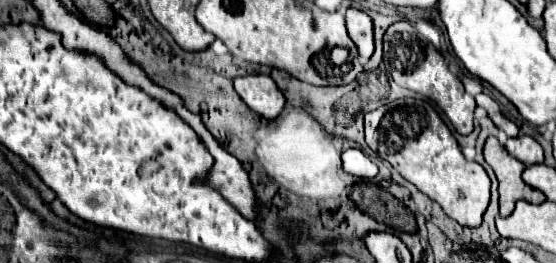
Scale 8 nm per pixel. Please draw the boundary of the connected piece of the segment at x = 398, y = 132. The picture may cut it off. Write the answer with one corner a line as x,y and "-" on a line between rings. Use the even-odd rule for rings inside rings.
401,98
373,112
367,112
365,142
405,180
409,180
431,200
441,204
447,216
469,228
481,224
483,212
489,204
491,180
481,164
465,160
455,136
441,120
437,110
429,104
429,100

